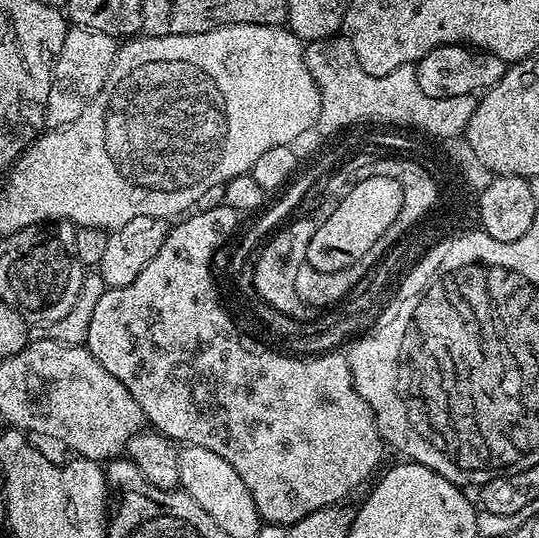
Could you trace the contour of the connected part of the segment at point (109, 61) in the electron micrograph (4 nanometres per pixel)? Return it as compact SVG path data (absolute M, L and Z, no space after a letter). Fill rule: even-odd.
M68 26L61 53L56 57L55 69L51 73L45 120L48 128L69 125L69 121L77 121L77 117L85 113L87 106L101 93L119 48L120 44L114 35L88 27Z

